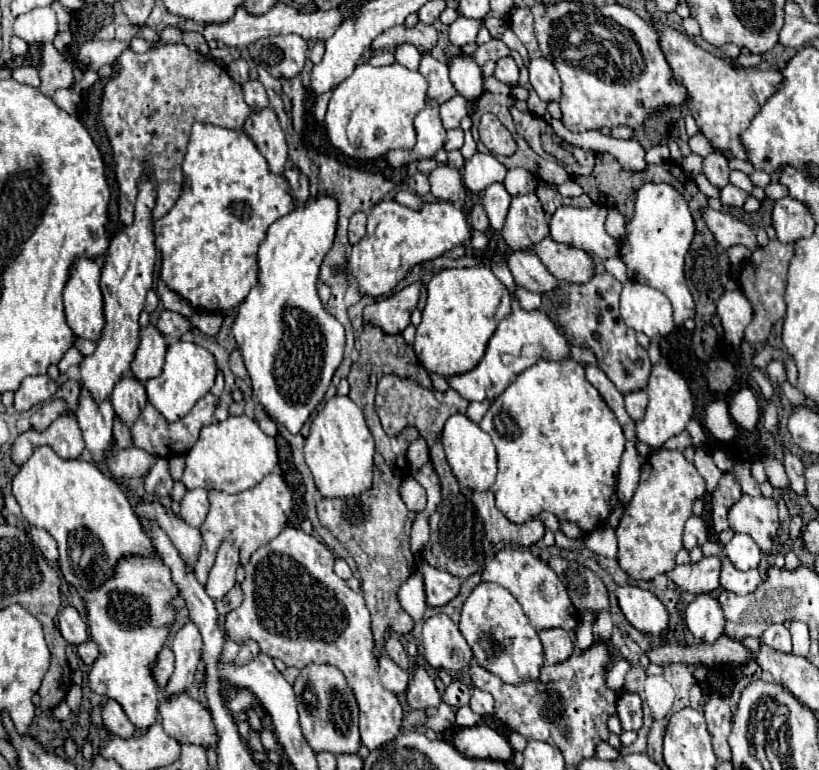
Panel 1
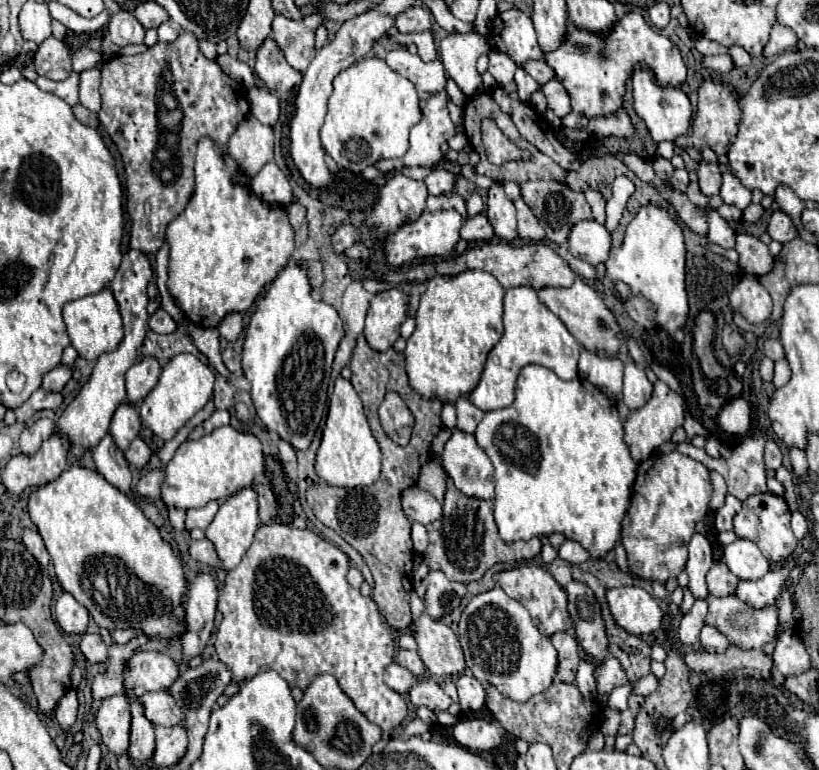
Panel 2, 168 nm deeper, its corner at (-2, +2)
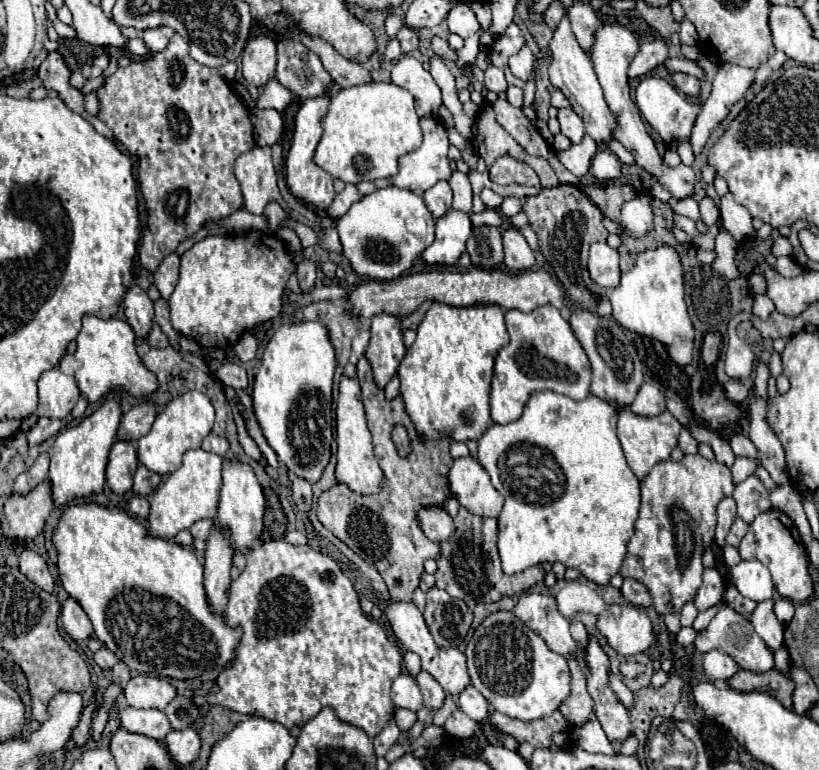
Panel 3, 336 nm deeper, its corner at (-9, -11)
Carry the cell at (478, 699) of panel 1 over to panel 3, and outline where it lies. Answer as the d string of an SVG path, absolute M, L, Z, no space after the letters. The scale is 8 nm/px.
M468 686L460 698L458 698L458 708L468 714L472 720L476 722L482 722L486 716L488 716L488 700L474 688L474 686Z

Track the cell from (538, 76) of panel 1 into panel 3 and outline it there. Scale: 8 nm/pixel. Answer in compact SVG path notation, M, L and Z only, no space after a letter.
M560 108L558 122L560 122L562 134L566 138L570 138L572 144L582 142L582 138L584 138L584 122L580 120L580 116L576 116L576 112L572 112L572 108Z

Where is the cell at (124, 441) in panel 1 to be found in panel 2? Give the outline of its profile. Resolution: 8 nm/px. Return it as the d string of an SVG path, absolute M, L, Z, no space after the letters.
M137 437L137 439L133 439L133 443L127 447L127 451L125 451L125 459L131 463L131 465L135 465L137 469L141 469L147 461L149 461L149 457L151 457L151 449L147 447L147 443L141 439L141 437Z

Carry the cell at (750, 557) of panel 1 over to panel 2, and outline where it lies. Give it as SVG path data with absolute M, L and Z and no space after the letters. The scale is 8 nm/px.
M735 539L727 547L727 567L739 579L759 579L769 571L769 561L749 539Z

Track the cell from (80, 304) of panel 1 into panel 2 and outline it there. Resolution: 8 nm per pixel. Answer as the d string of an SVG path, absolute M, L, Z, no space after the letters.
M105 287L95 295L81 297L63 305L63 319L67 325L67 333L71 337L71 345L77 349L79 357L87 361L95 361L105 351L115 351L119 341L123 339L123 325L119 307L113 299L113 293Z

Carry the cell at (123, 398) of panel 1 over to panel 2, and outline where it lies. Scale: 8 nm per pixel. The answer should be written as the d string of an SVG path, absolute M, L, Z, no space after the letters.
M123 401L121 407L117 407L111 419L111 429L109 429L117 447L125 451L127 445L139 435L139 429L141 429L141 417L139 417L137 407L131 405L129 401Z

